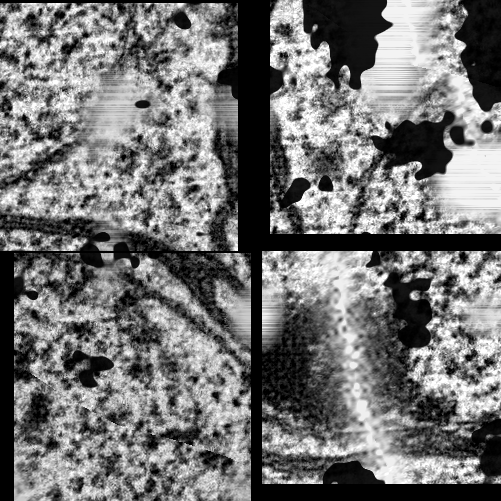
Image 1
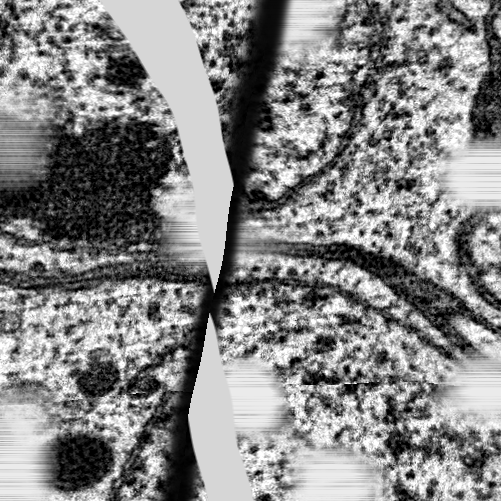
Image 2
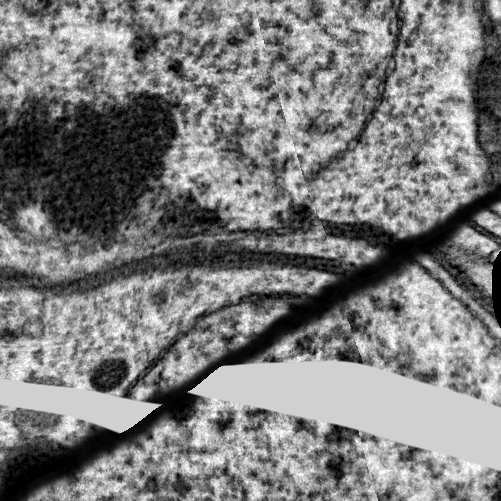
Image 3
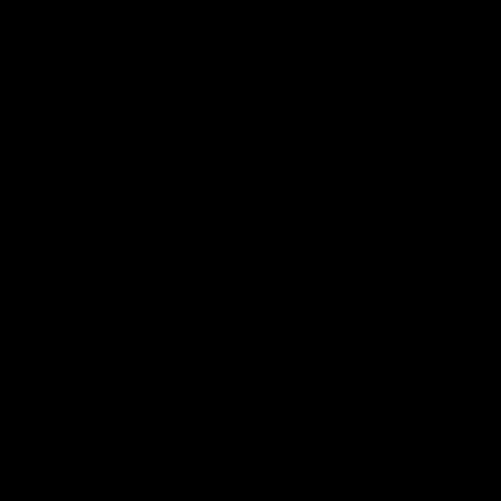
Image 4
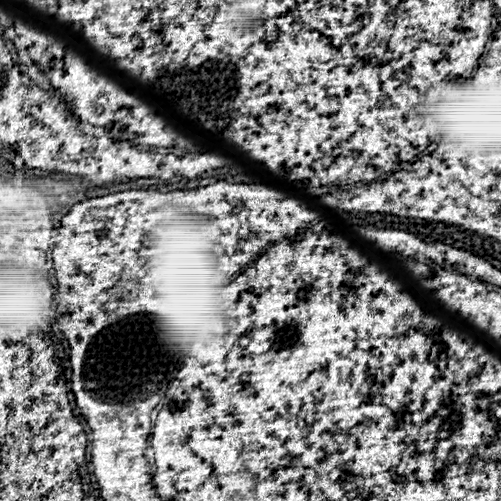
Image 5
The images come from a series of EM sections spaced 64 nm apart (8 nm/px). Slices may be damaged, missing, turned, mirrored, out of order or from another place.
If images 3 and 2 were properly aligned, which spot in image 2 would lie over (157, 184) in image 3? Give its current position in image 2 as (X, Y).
(144, 210)

